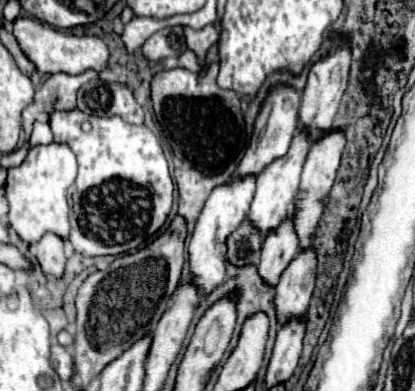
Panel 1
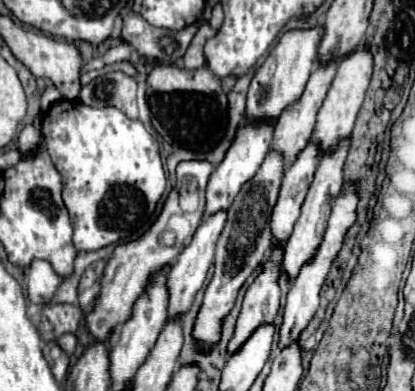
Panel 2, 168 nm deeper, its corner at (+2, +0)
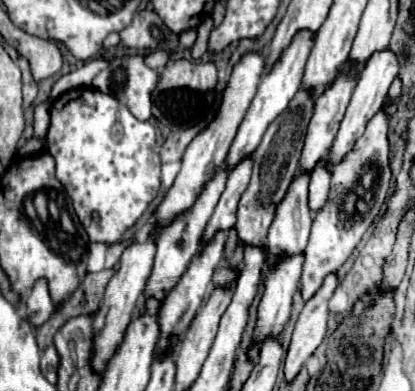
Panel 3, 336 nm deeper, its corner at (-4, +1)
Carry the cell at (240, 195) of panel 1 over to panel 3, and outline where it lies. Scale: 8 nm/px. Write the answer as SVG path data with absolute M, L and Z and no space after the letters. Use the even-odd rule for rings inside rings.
M304 29L300 33L296 33L296 37L290 41L290 45L284 49L284 53L278 57L278 61L272 65L272 69L262 77L262 83L258 85L258 91L256 91L256 97L252 101L252 105L248 107L246 111L246 117L236 133L236 139L228 151L228 157L226 157L226 167L232 169L236 167L244 157L252 155L256 151L256 147L260 145L268 125L288 107L290 99L294 97L294 93L300 89L300 81L302 81L302 75L304 75L304 65L308 61L308 53L312 51L312 45L314 45L314 33Z

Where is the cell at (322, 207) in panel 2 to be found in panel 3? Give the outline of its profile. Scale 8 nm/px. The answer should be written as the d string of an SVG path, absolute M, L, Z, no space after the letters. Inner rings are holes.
M384 49L384 53L376 53L376 57L372 57L372 61L368 61L368 65L364 65L364 73L360 73L360 77L358 77L358 85L356 85L356 89L352 93L350 105L346 109L346 115L344 115L342 123L340 123L340 131L338 131L338 135L336 135L334 143L332 143L332 149L328 153L330 167L334 163L338 163L352 149L356 139L364 133L364 125L382 107L384 97L386 97L386 93L388 93L388 89L390 89L396 75L398 75L398 57L396 57L396 53L392 49Z

